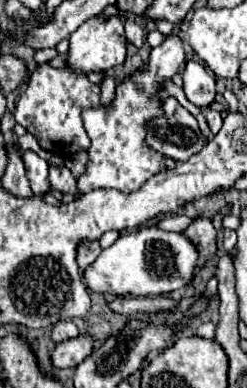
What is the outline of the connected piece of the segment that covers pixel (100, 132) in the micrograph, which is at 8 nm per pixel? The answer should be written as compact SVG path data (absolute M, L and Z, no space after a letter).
M177 33L165 37L159 47L151 49L149 69L135 71L121 85L117 85L117 95L111 107L87 109L83 111L83 125L91 139L89 147L89 163L87 171L77 179L77 187L81 193L93 189L119 189L119 191L135 191L139 189L151 175L165 169L163 155L151 151L145 143L145 121L161 115L159 107L159 89L163 89L163 81L173 77L179 71L179 65L185 61L183 41Z

